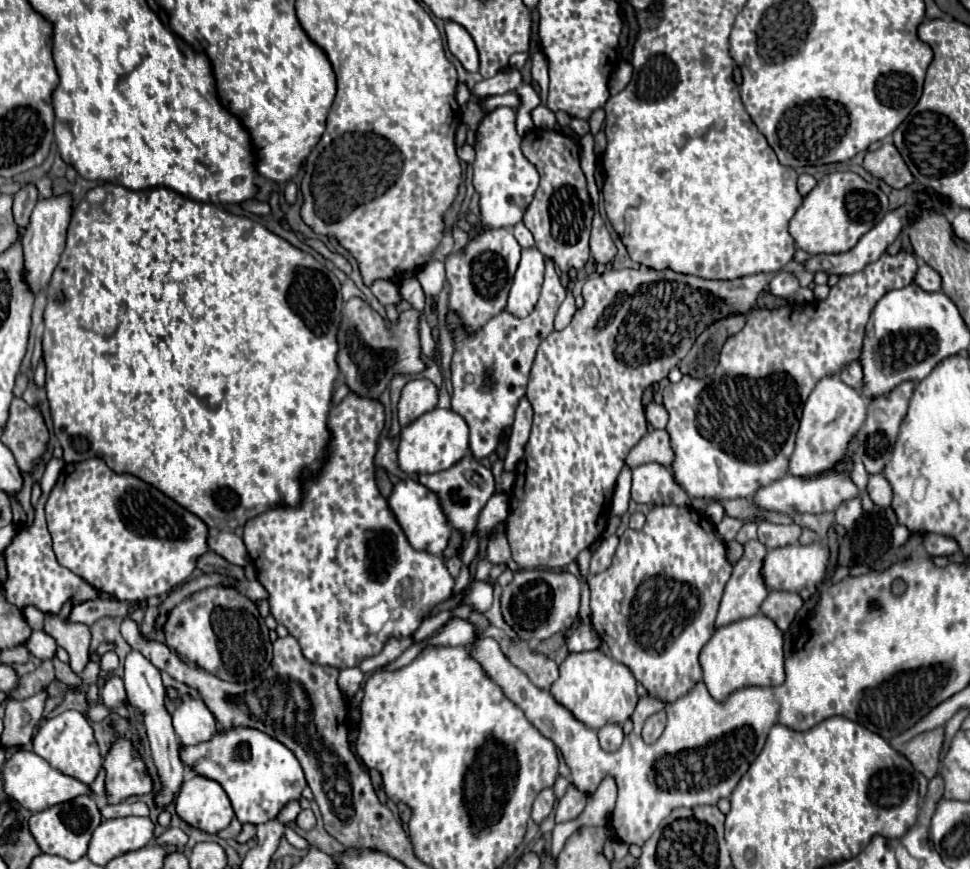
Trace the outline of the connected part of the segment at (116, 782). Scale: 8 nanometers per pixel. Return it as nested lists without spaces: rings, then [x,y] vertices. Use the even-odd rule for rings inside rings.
[[[120,736],[104,756],[106,792],[108,802],[122,802],[134,794],[152,792],[152,778],[146,772],[146,764],[130,738]]]

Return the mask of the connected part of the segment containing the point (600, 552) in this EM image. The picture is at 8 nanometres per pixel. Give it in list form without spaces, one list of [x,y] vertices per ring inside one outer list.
[[[616,534],[604,538],[602,544],[600,544],[600,548],[592,554],[590,574],[598,574],[598,572],[606,570],[606,568],[610,566],[610,562],[612,562],[612,556],[614,556],[616,548],[618,548],[618,536],[616,536]]]

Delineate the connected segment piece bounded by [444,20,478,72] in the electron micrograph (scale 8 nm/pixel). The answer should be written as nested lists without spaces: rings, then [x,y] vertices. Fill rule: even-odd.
[[[446,20],[444,30],[446,30],[446,42],[448,42],[450,52],[462,62],[462,66],[468,72],[476,72],[478,70],[478,52],[476,52],[474,40],[468,34],[468,30],[452,20]]]

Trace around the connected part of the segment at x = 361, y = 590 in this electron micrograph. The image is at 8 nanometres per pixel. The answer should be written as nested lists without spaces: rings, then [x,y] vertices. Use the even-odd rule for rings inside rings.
[[[348,392],[348,396],[338,402],[336,406],[332,406],[330,410],[330,418],[328,418],[328,428],[332,432],[332,440],[330,440],[330,454],[328,454],[328,460],[320,472],[320,476],[316,480],[310,480],[306,482],[306,494],[304,494],[304,504],[300,508],[276,508],[276,510],[268,510],[268,512],[262,512],[258,514],[256,518],[248,520],[246,526],[244,526],[244,544],[248,548],[248,554],[250,554],[250,560],[256,568],[256,576],[258,580],[262,582],[262,586],[268,590],[268,602],[270,602],[270,610],[272,610],[272,616],[276,618],[278,624],[284,624],[288,628],[288,632],[300,642],[300,648],[304,652],[304,656],[310,660],[310,662],[316,662],[316,664],[322,664],[322,666],[334,666],[338,670],[342,668],[354,668],[358,666],[364,658],[370,658],[370,656],[376,656],[382,652],[384,644],[388,642],[388,638],[408,638],[414,634],[414,630],[424,622],[424,618],[432,612],[432,608],[440,602],[446,602],[450,596],[452,596],[452,588],[454,588],[454,578],[450,576],[448,568],[444,566],[444,560],[440,556],[434,556],[430,552],[420,552],[416,548],[412,548],[412,544],[408,542],[404,530],[400,528],[396,516],[392,514],[386,498],[382,498],[382,494],[378,492],[378,486],[376,486],[376,480],[374,480],[374,472],[376,472],[376,466],[374,466],[374,456],[378,452],[378,438],[384,430],[384,404],[376,398],[368,398],[368,396],[360,396],[356,392]],[[378,602],[388,602],[388,610],[390,610],[390,618],[388,622],[384,624],[384,628],[376,634],[376,636],[370,636],[366,634],[366,628],[358,622],[358,612],[362,608],[370,608],[370,606],[376,606]]]

